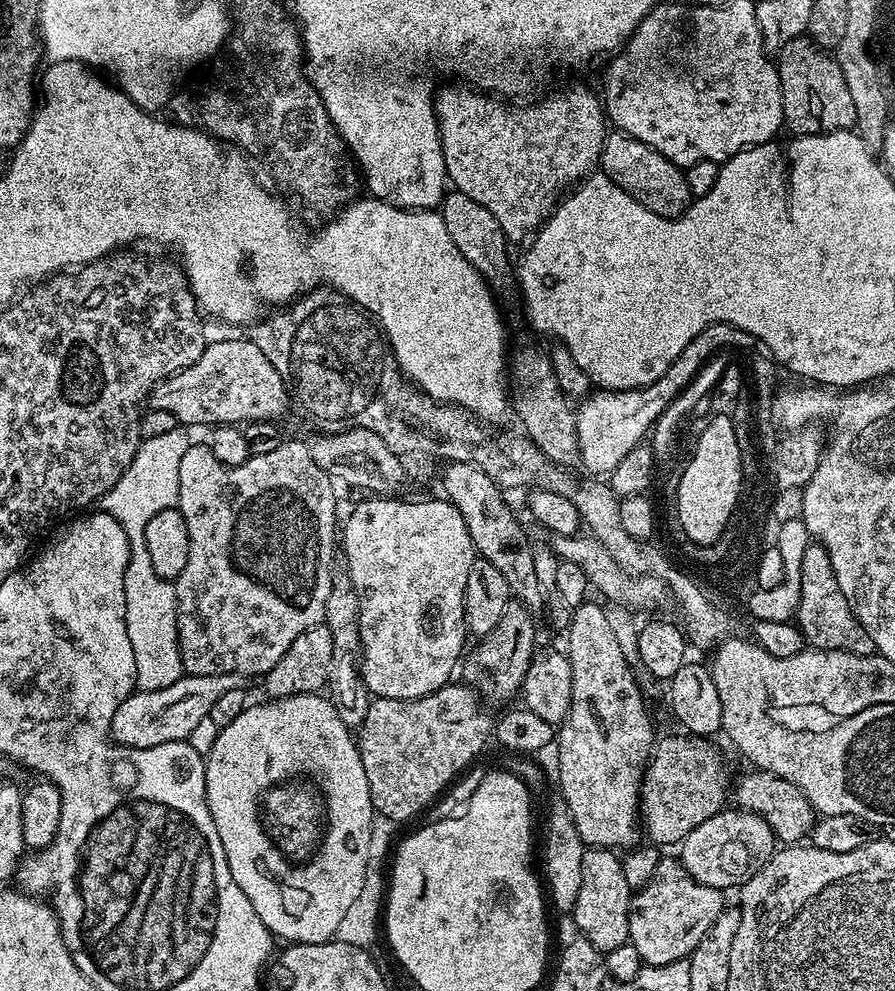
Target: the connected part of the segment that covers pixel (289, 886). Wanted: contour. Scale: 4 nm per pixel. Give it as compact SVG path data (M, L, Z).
M323 695L286 696L272 698L269 704L256 704L244 709L230 726L219 729L215 734L216 741L206 755L204 773L206 774L206 802L210 806L210 814L214 818L214 826L218 826L218 838L222 838L222 850L226 850L226 862L230 866L230 874L234 882L250 898L250 906L254 906L254 914L262 918L262 922L273 937L284 939L294 944L324 944L335 937L342 918L346 918L346 910L354 906L354 902L365 895L364 879L368 876L368 851L372 848L372 816L374 809L370 798L370 786L366 782L366 770L362 766L362 758L353 733L344 725L340 717L340 709L331 699Z

